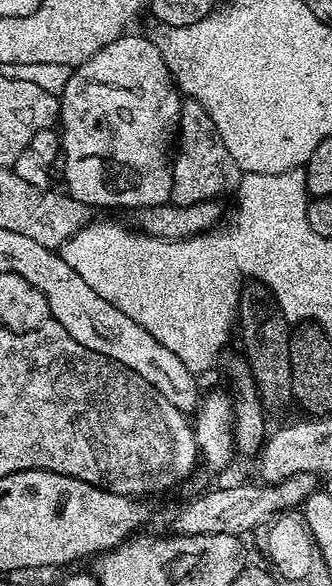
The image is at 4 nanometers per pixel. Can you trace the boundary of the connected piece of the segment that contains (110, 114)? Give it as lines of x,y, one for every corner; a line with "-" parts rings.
127,32
88,61
73,67
73,74
60,95
61,153
66,160
69,197
91,208
134,206
149,208
170,202
172,183
172,139
179,133
183,99
174,85
160,51
141,33

